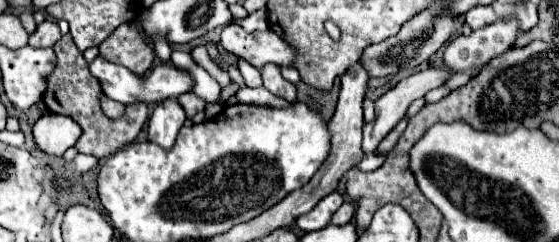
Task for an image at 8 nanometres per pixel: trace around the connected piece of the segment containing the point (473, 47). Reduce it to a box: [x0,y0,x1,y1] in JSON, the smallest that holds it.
[443,17,521,73]

